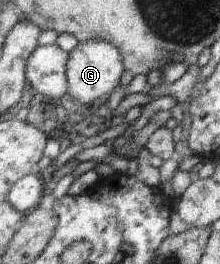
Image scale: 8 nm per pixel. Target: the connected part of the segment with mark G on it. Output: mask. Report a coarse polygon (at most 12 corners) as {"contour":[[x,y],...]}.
{"contour":[[98,38],[69,52],[69,95],[94,108],[127,70],[117,45]]}

